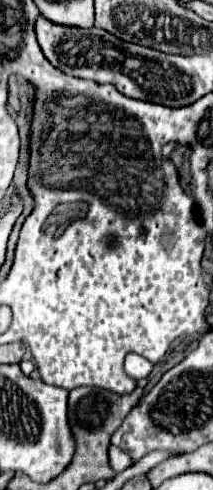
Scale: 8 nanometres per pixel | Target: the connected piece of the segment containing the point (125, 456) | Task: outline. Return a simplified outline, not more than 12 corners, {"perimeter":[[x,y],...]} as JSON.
{"perimeter":[[110,446],[110,466],[124,472],[134,464],[128,452]]}

